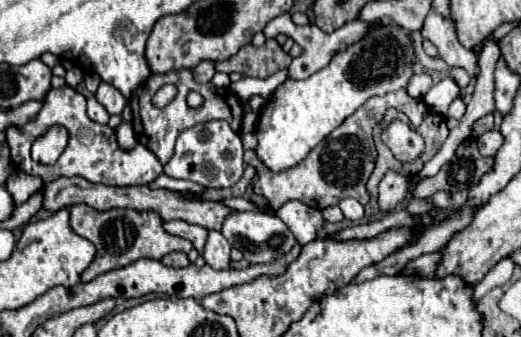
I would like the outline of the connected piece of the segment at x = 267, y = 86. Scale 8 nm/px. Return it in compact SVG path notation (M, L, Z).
M279 70L277 74L265 78L265 80L259 80L259 78L241 78L239 82L231 84L231 90L235 92L235 96L241 100L241 102L247 102L251 100L253 96L261 96L265 100L271 98L271 92L281 84L285 82L285 70Z

